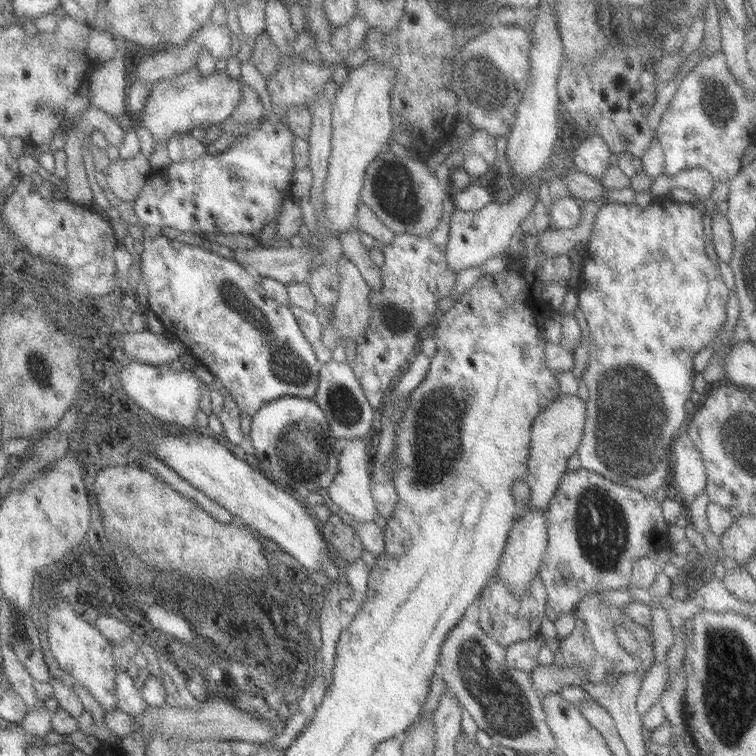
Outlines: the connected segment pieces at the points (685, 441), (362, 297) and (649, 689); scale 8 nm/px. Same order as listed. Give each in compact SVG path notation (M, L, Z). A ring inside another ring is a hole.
M685 430L677 435L677 440L673 442L673 482L674 490L679 492L679 499L684 504L684 510L690 502L704 492L706 474L699 452L693 446Z
M344 263L339 270L339 289L336 301L331 307L323 309L318 304L313 311L314 316L321 326L320 347L332 351L337 344L344 344L348 338L355 342L363 336L367 324L369 324L368 294L370 288L360 277L359 271L348 263Z
M666 661L651 662L646 670L636 696L636 709L642 716L648 708L658 700L667 682L667 663Z

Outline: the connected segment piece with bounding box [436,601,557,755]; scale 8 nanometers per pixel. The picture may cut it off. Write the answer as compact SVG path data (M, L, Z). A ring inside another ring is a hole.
M474 601L446 634L436 664L441 672L440 679L493 743L511 748L517 754L523 751L553 754L557 749L544 721L541 696L531 684L530 674L505 664L505 649L483 632L477 619Z

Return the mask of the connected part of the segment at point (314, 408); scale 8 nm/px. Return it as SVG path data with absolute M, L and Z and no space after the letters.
M285 396L264 404L251 417L248 437L251 453L255 455L259 469L263 470L262 473L266 474L269 480L300 502L307 500L309 492L315 492L319 488L326 490L337 472L332 450L334 438L331 436L323 411L315 401L304 397Z

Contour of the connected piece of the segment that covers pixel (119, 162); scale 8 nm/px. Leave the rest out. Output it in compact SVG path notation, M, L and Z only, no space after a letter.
M137 152L128 158L111 160L102 173L109 192L112 192L118 200L132 202L151 171L147 159Z

